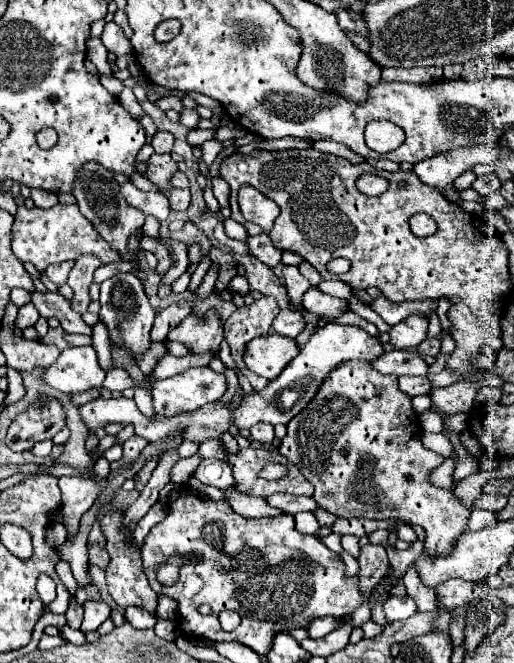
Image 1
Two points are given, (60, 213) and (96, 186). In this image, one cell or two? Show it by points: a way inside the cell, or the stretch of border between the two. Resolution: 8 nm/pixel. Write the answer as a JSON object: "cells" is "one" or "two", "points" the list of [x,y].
{"cells":"two","points":[[76,203],[81,214],[95,225],[95,228],[103,235],[103,238],[108,240],[109,244],[117,252],[120,252],[122,261]]}

